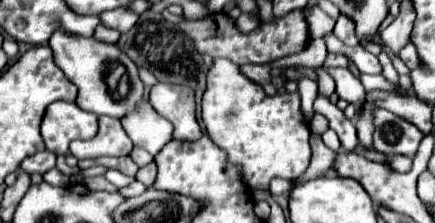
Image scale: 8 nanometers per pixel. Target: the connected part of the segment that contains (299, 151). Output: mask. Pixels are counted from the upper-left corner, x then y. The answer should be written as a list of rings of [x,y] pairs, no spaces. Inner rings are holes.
[[[214,59],[212,67],[207,74],[207,85],[202,95],[202,121],[206,125],[206,131],[214,143],[220,143],[220,149],[226,151],[226,161],[240,167],[242,181],[250,191],[268,191],[268,183],[274,177],[282,177],[288,181],[298,179],[310,163],[310,127],[306,121],[306,115],[300,107],[300,93],[276,93],[274,97],[268,97],[264,89],[250,81],[242,71],[240,65],[232,63],[230,59]]]

